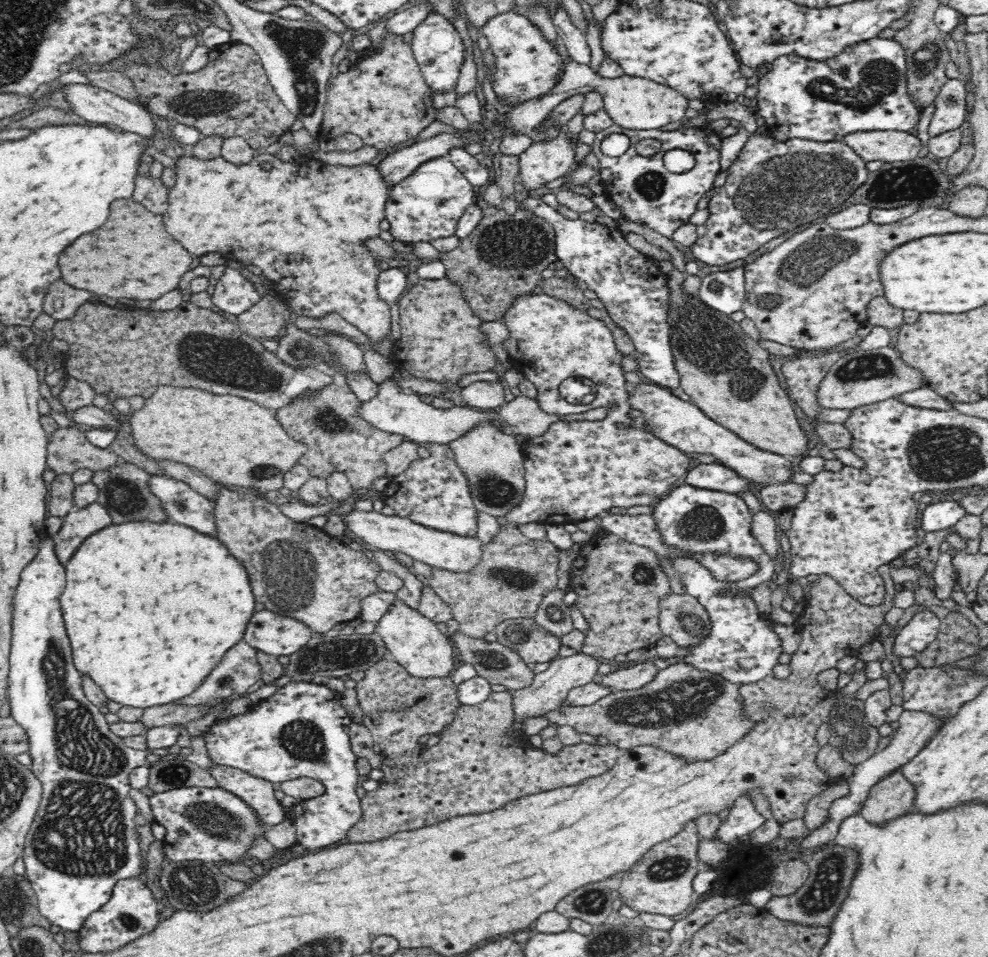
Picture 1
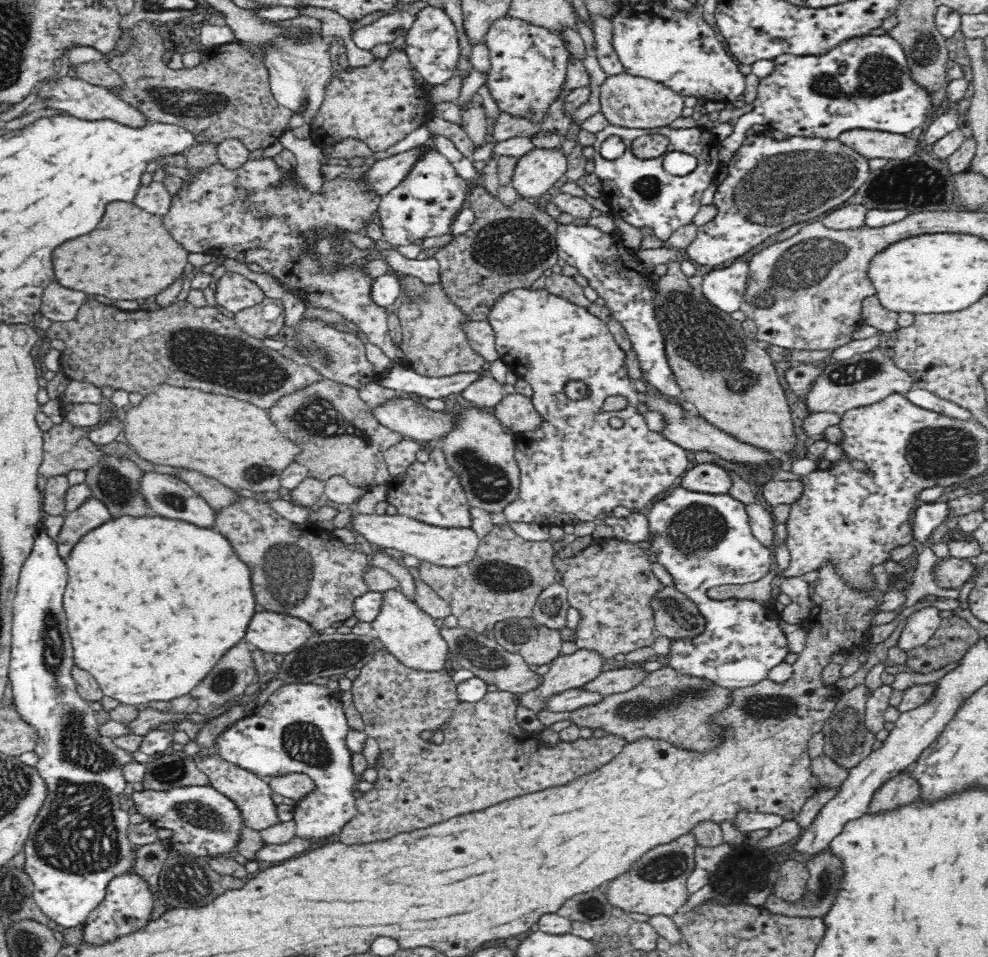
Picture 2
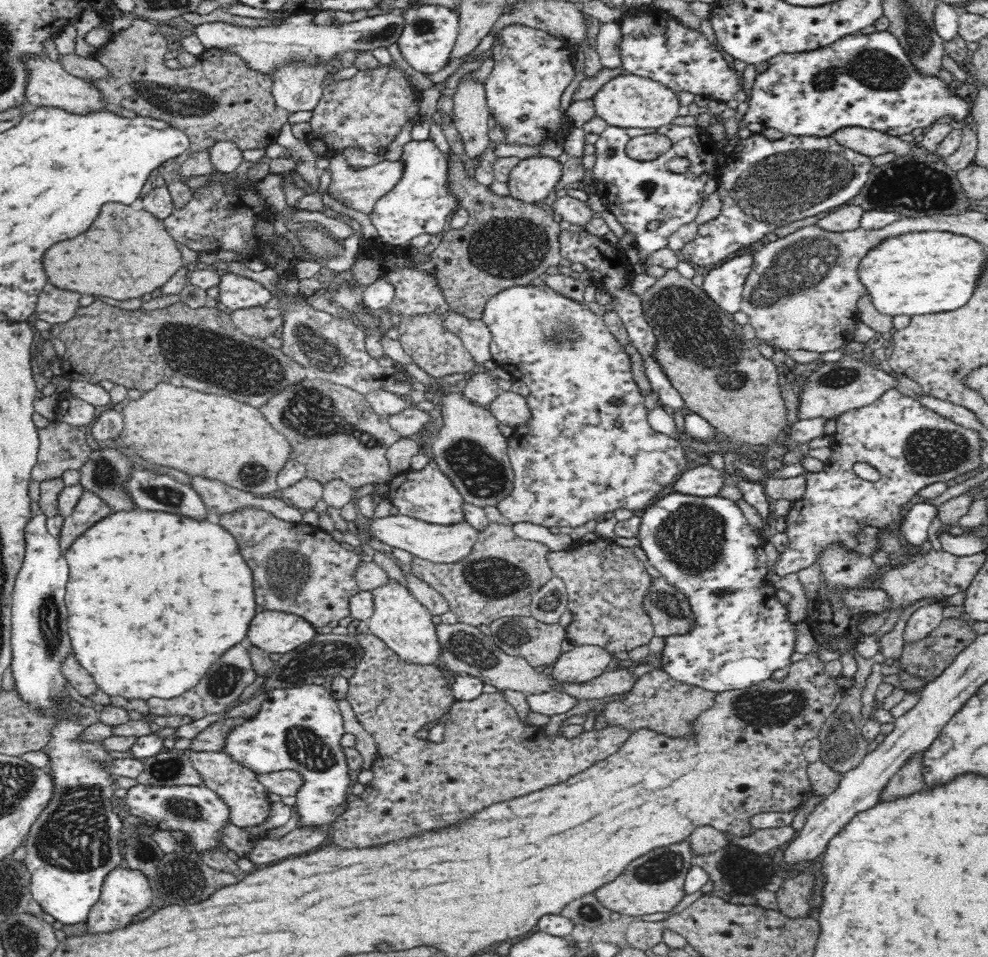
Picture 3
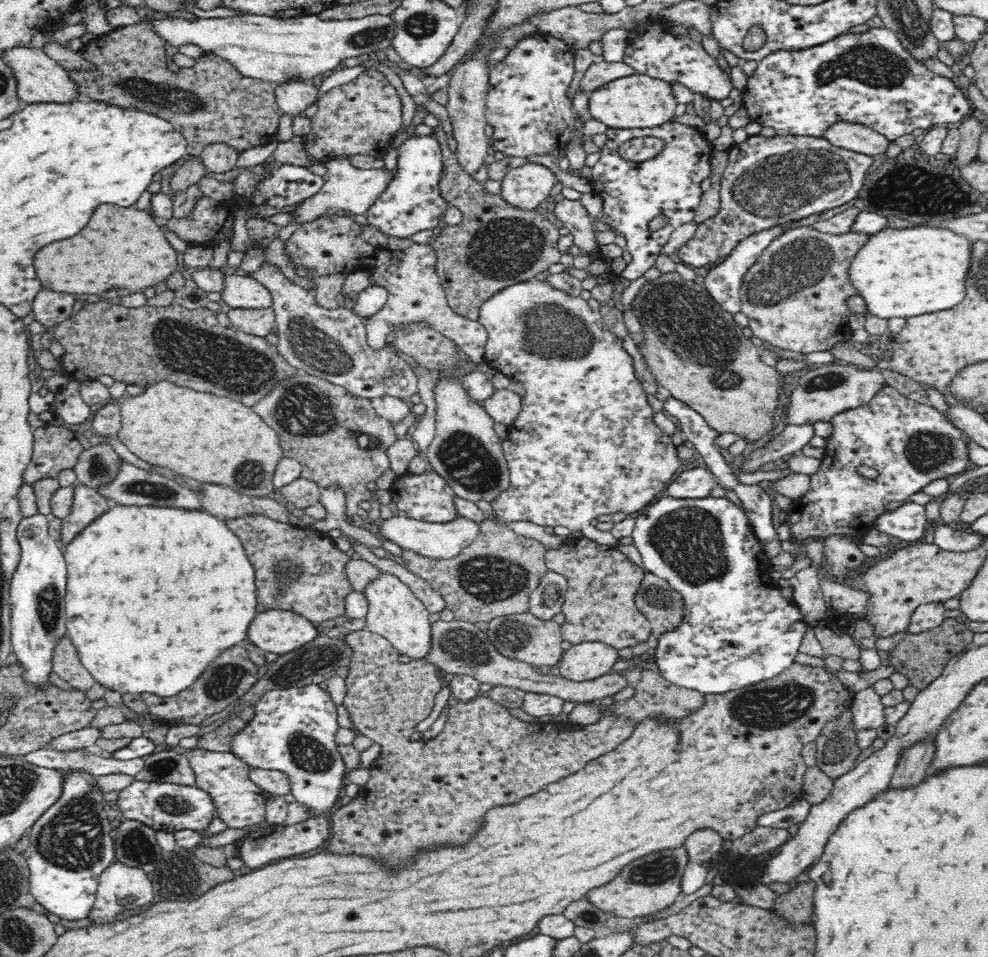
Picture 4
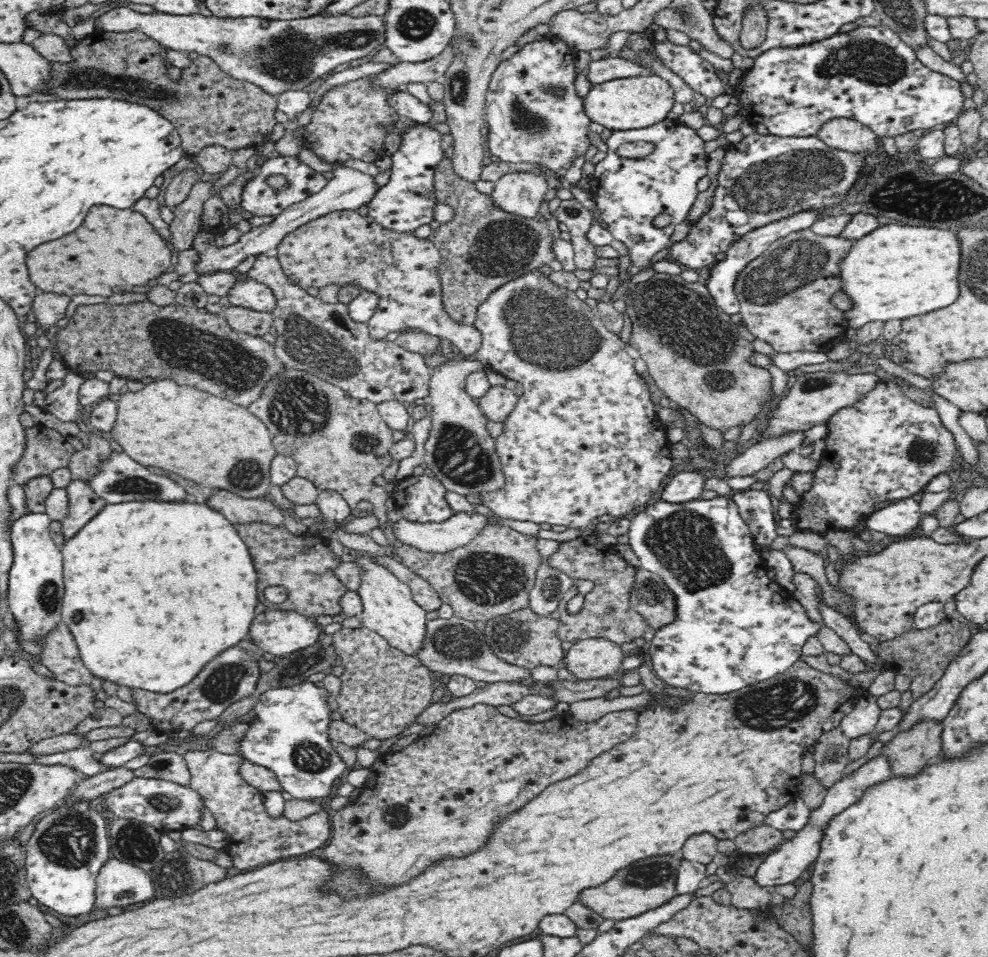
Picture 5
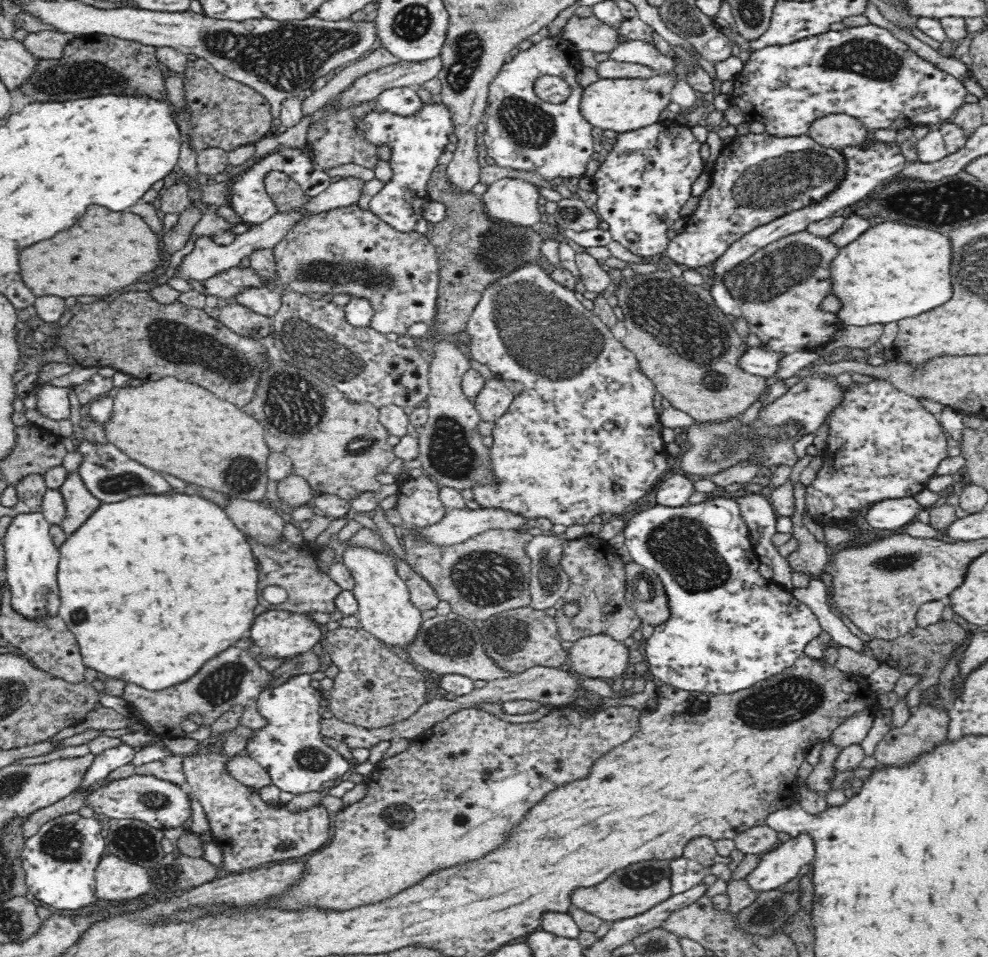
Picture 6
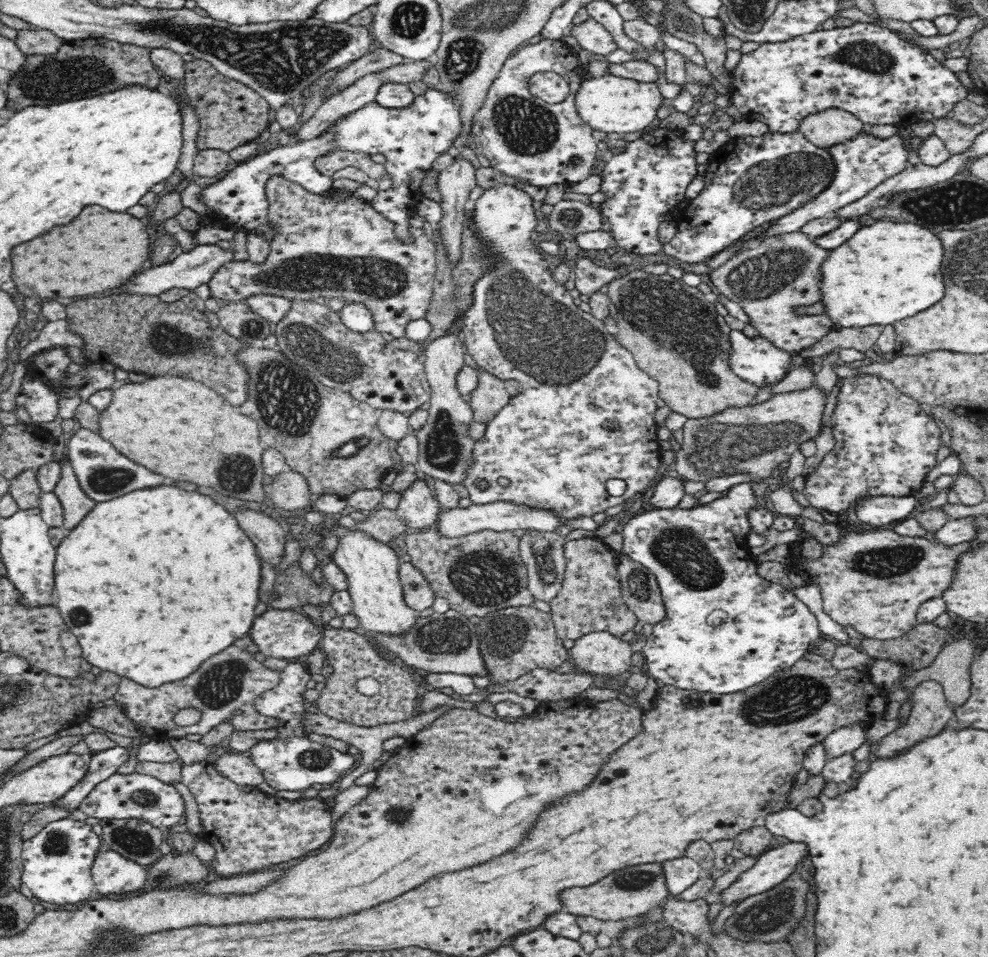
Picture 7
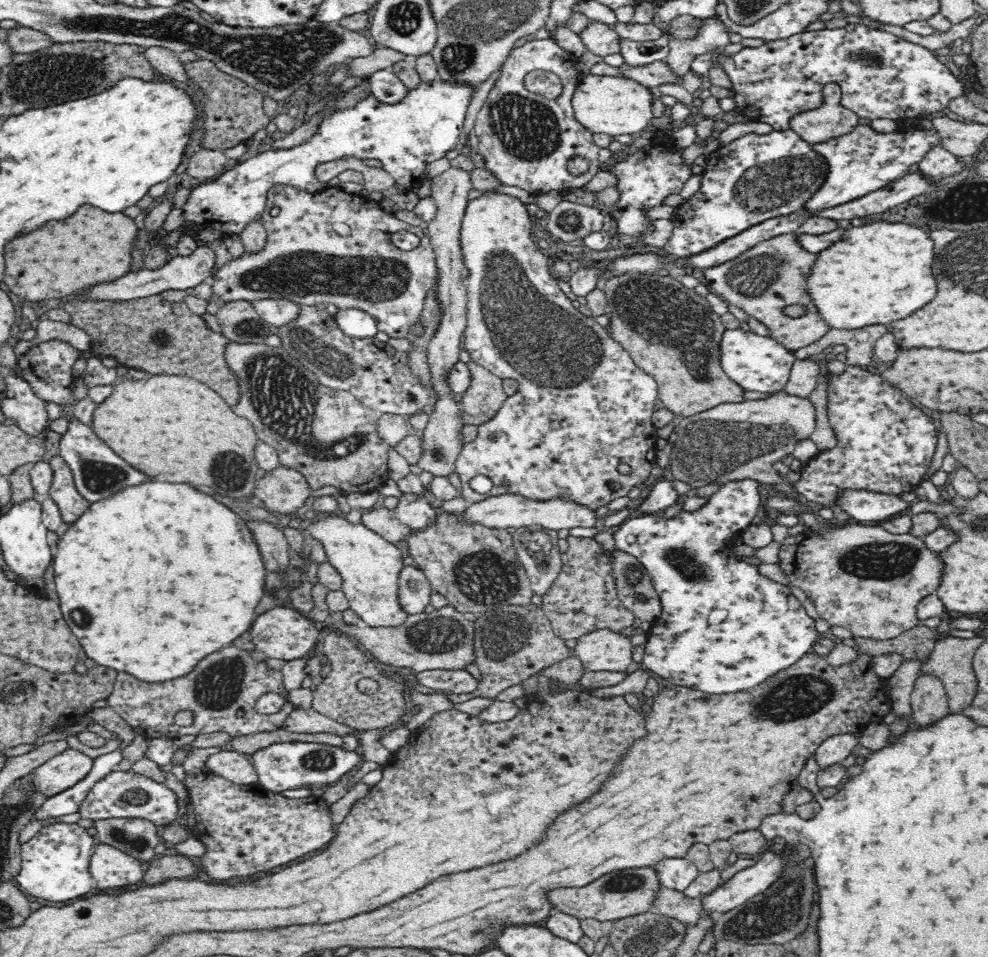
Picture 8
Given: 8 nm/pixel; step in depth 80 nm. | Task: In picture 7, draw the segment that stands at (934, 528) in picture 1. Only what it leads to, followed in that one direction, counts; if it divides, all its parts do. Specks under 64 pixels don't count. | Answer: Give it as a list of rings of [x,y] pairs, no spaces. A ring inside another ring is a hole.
[[[914,496],[906,497],[874,497],[866,498],[858,506],[854,506],[861,522],[874,526],[888,526],[904,522],[906,518],[914,517],[918,502]]]

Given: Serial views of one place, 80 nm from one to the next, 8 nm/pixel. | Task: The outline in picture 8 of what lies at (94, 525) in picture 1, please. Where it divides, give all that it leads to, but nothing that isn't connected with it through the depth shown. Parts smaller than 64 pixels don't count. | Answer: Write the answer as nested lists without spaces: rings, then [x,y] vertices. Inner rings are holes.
[[[60,454],[52,456],[49,463],[54,469],[54,481],[49,496],[60,507],[63,521],[74,524],[90,508],[91,502],[78,491],[72,469]]]

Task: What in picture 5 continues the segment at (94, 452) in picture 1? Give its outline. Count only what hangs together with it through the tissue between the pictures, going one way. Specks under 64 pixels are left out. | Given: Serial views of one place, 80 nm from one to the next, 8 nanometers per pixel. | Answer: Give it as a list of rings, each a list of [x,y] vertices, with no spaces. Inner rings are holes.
[[[43,425],[26,428],[26,441],[26,454],[14,470],[14,481],[18,485],[23,486],[34,478],[50,477],[56,470],[68,468],[72,456],[76,454],[68,436]]]

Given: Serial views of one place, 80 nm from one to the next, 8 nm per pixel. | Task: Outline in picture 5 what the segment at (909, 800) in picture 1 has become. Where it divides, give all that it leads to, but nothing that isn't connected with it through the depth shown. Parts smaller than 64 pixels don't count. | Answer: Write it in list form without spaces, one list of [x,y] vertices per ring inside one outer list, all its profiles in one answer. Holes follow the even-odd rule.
[[[920,722],[908,732],[897,732],[880,754],[888,755],[893,778],[914,778],[942,752],[941,722]]]

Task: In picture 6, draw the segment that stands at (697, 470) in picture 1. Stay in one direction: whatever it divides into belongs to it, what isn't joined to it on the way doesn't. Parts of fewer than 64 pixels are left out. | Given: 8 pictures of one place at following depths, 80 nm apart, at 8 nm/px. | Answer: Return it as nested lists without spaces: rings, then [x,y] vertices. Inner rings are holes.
[[[674,472],[674,474],[662,482],[661,490],[658,490],[653,499],[655,503],[664,506],[684,506],[688,504],[688,498],[694,494],[694,481],[686,472]]]

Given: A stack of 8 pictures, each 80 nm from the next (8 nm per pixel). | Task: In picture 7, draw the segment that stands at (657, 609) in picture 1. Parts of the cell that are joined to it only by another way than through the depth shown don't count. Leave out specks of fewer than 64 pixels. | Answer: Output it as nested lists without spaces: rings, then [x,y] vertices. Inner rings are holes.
[[[585,537],[564,544],[566,568],[562,590],[549,603],[556,634],[562,641],[576,640],[594,632],[609,632],[616,638],[634,628],[638,617],[622,599],[618,560],[612,550],[600,546],[597,539]]]

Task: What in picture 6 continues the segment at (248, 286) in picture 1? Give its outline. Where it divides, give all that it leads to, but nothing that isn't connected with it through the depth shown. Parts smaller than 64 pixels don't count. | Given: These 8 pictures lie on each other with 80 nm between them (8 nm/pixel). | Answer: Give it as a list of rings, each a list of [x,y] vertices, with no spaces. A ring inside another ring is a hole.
[[[266,285],[243,288],[233,297],[236,303],[254,312],[271,317],[282,304],[278,291],[268,288]]]

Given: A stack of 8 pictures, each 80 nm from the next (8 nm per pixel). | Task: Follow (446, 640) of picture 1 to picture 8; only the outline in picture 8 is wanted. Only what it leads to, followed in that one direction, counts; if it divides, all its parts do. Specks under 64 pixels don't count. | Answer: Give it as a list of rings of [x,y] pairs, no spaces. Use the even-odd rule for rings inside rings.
[[[330,516],[314,522],[308,528],[312,537],[322,543],[327,560],[342,575],[342,591],[349,600],[360,623],[370,628],[398,628],[408,620],[408,611],[398,599],[398,580],[402,553],[394,543],[386,542],[379,534],[362,523],[350,523],[345,517]]]

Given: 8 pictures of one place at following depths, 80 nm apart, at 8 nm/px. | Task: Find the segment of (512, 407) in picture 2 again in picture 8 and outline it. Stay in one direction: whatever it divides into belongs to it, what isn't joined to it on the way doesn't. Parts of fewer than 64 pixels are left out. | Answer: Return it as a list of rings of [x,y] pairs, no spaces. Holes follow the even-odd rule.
[[[472,360],[467,365],[472,373],[472,384],[459,398],[465,412],[464,424],[478,426],[494,418],[509,396],[502,389],[502,379]]]

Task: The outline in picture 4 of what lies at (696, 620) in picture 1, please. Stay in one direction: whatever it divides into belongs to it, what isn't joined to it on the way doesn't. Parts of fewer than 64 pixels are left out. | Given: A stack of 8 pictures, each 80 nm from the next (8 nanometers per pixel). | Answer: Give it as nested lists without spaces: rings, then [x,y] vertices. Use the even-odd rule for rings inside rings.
[[[646,571],[636,606],[648,617],[656,636],[674,632],[686,616],[684,597],[668,581]]]

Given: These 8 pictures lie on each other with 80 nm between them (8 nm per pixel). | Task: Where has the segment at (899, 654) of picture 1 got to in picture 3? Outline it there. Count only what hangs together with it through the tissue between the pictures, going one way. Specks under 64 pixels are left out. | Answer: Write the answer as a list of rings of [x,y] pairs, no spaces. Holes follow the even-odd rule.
[[[933,602],[926,604],[914,611],[906,622],[904,630],[904,644],[914,644],[924,640],[944,619],[944,607]]]

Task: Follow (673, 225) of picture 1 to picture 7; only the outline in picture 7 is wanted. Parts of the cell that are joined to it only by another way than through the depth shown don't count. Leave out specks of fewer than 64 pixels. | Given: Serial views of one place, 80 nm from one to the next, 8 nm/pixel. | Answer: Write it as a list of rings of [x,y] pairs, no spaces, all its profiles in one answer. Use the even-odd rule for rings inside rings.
[[[662,126],[650,128],[640,138],[632,142],[620,143],[624,145],[624,150],[620,154],[609,155],[606,158],[604,170],[600,172],[600,178],[602,178],[600,192],[606,196],[606,200],[596,207],[600,208],[600,215],[610,226],[609,233],[615,247],[621,247],[632,254],[642,256],[663,251],[665,244],[659,238],[661,226],[673,222],[668,221],[668,216],[671,213],[677,215],[678,202],[686,199],[686,190],[690,182],[696,178],[696,174],[704,172],[704,168],[696,162],[696,141],[686,140],[682,136],[682,131],[682,129],[672,130]]]

